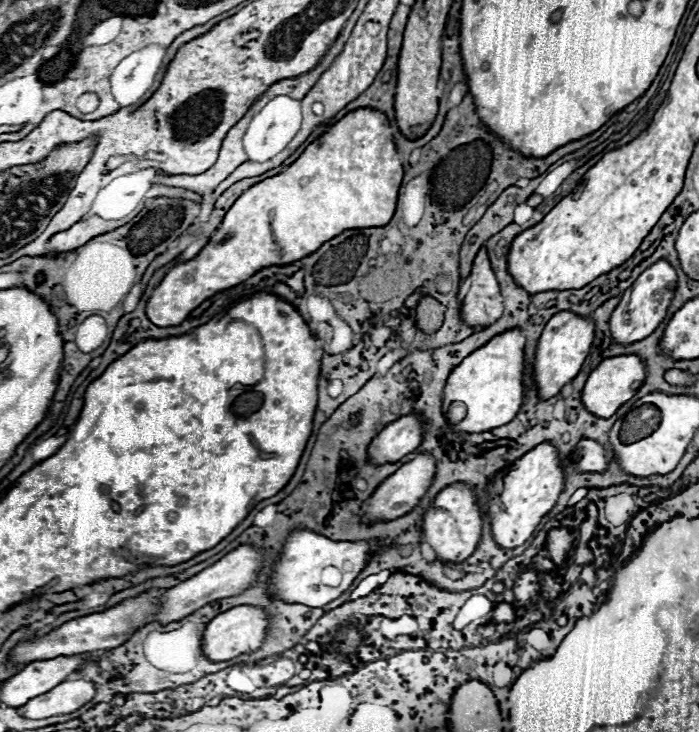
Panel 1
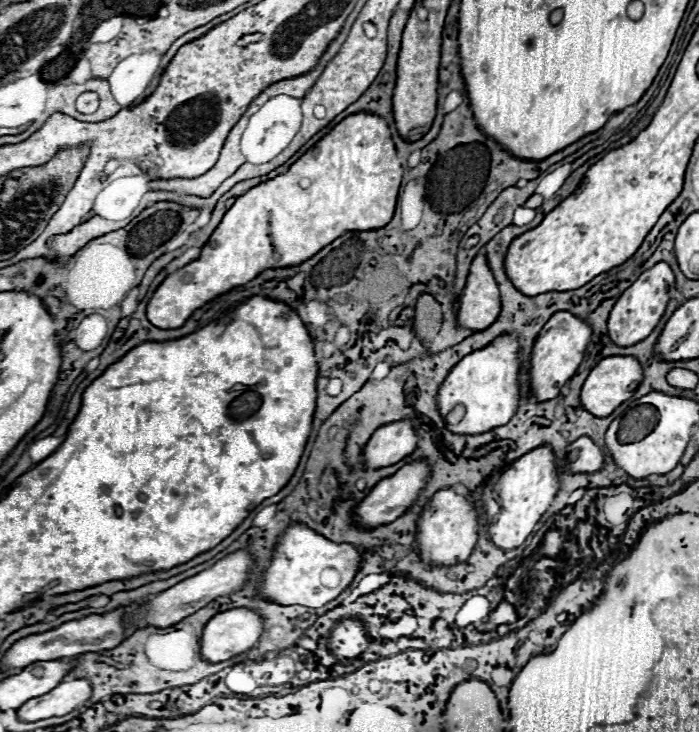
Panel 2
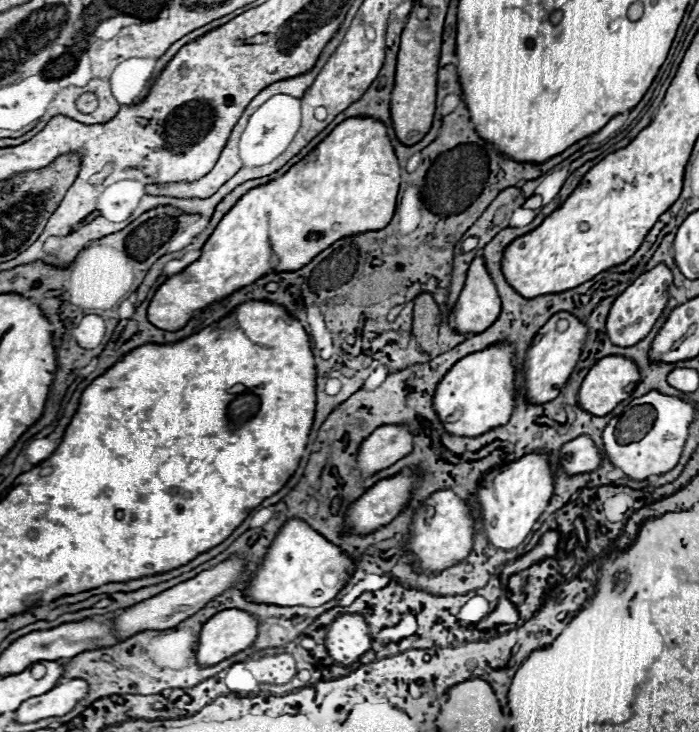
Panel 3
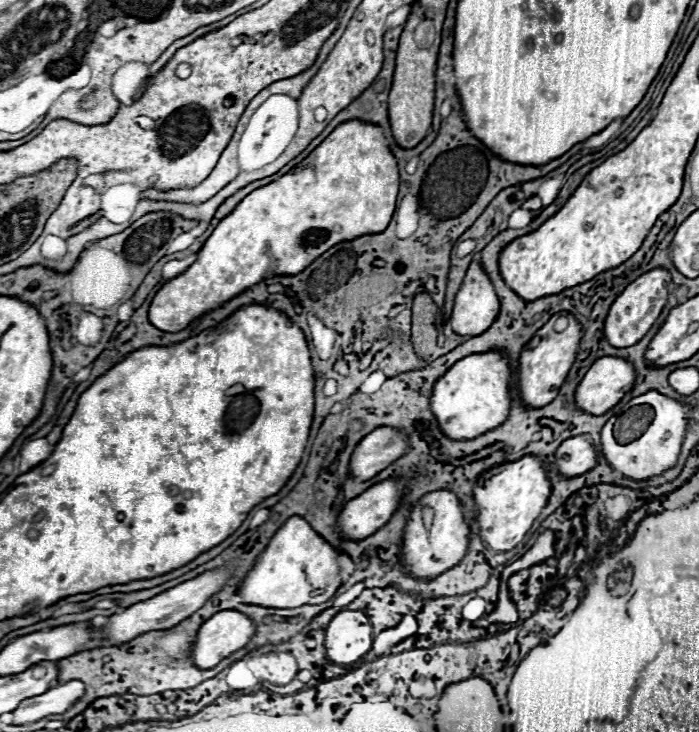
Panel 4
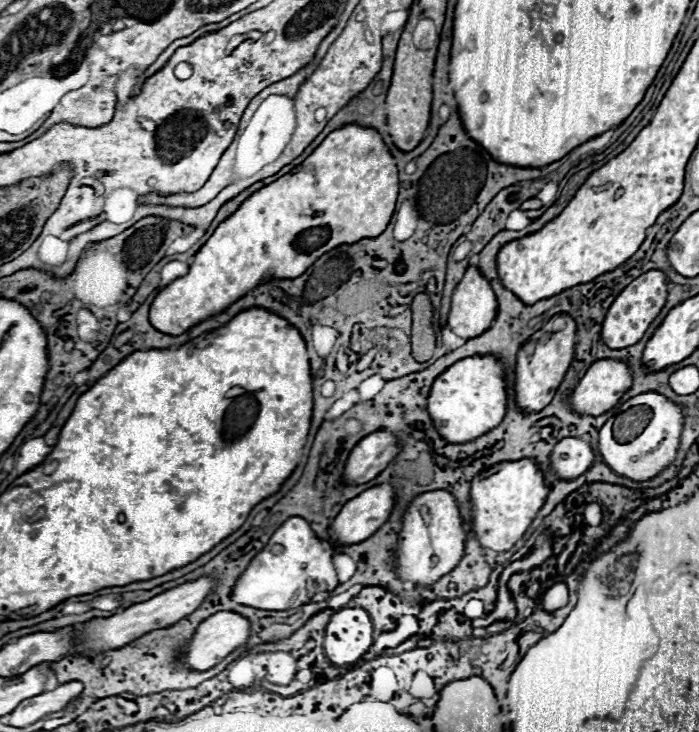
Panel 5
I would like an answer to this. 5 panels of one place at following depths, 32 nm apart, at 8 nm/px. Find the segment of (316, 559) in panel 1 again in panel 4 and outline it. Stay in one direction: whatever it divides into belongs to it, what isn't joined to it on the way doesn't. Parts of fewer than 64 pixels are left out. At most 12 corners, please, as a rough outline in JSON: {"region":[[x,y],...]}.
{"region":[[288,518],[238,588],[268,608],[316,606],[344,584],[337,548]]}

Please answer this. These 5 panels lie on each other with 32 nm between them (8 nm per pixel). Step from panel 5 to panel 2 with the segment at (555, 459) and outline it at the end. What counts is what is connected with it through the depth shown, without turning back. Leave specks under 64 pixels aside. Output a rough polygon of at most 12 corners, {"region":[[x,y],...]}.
{"region":[[590,438],[568,446],[570,472],[598,472],[604,452]]}

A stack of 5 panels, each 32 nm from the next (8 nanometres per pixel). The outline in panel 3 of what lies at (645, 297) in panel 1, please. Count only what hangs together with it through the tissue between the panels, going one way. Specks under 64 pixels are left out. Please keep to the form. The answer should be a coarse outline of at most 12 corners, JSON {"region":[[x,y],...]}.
{"region":[[666,264],[624,290],[606,320],[622,348],[646,338],[668,302]]}

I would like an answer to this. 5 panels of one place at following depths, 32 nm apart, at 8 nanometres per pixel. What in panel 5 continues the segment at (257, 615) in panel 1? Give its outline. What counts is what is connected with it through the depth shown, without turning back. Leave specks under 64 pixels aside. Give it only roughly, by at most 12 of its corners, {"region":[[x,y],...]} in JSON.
{"region":[[238,612],[206,618],[184,652],[192,670],[210,670],[246,644]]}

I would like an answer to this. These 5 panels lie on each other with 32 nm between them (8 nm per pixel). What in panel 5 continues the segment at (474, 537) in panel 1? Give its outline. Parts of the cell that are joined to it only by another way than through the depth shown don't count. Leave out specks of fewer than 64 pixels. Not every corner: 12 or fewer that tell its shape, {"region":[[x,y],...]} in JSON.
{"region":[[450,492],[408,504],[398,576],[436,582],[464,556],[468,530]]}

